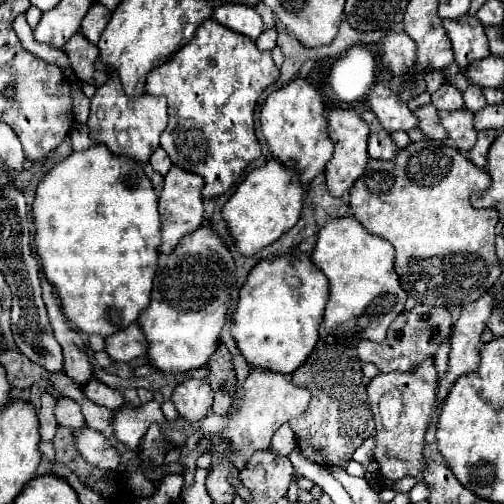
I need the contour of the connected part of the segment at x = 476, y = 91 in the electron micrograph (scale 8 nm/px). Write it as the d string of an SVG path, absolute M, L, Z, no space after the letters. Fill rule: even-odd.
M468 85L468 89L464 91L464 105L470 111L480 111L486 105L486 99L484 99L482 89L476 87L476 85Z

